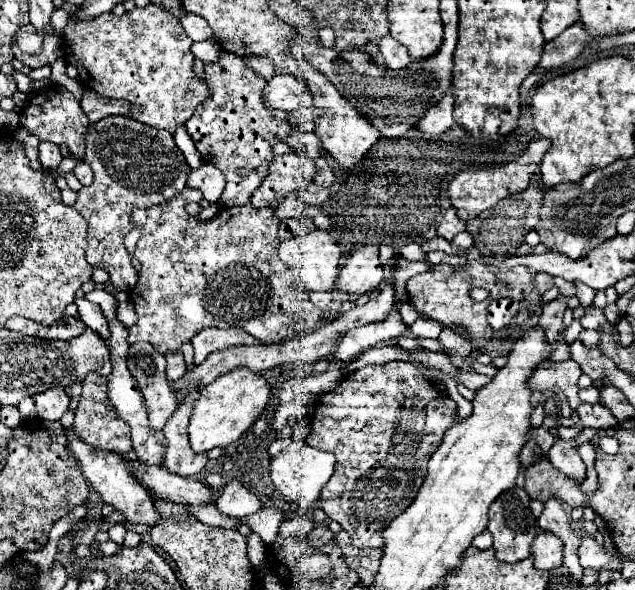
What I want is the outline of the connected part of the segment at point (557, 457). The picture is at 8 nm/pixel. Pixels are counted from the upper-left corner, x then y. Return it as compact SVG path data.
M584 427L584 431L570 441L556 439L552 449L548 451L548 459L558 471L562 471L564 475L570 475L570 479L580 479L582 483L586 479L586 465L578 455L578 445L582 445L584 441L590 441L594 435L596 431L590 431L590 427Z

